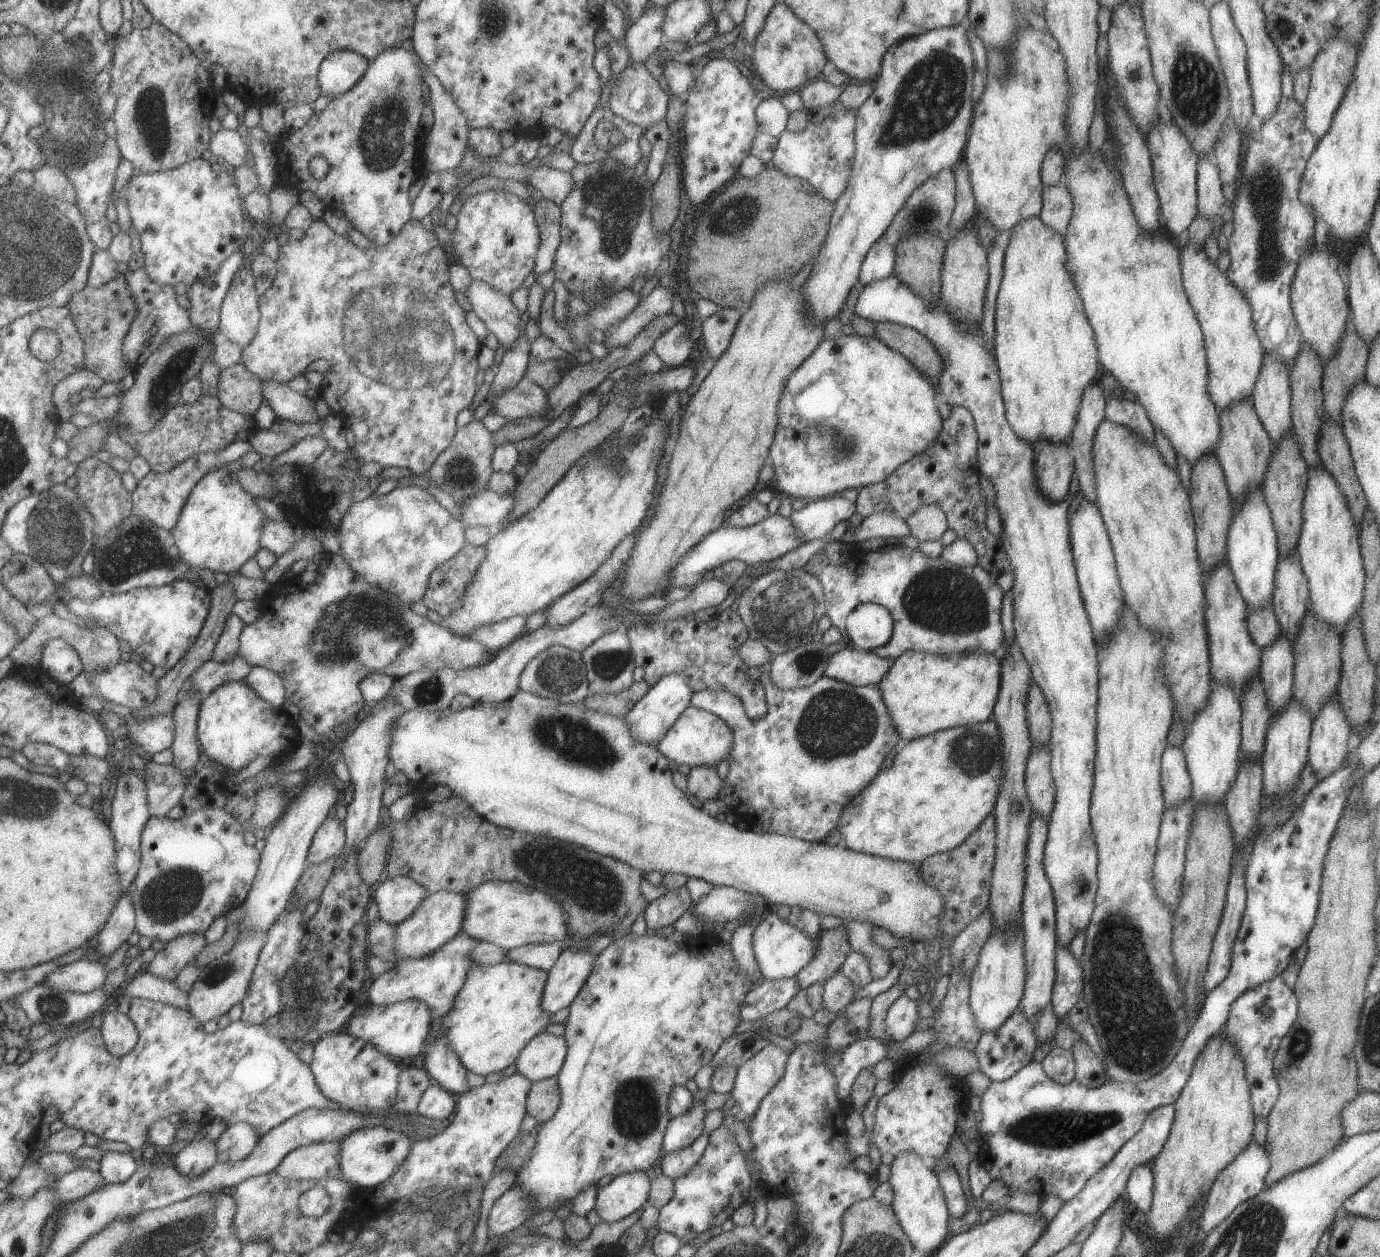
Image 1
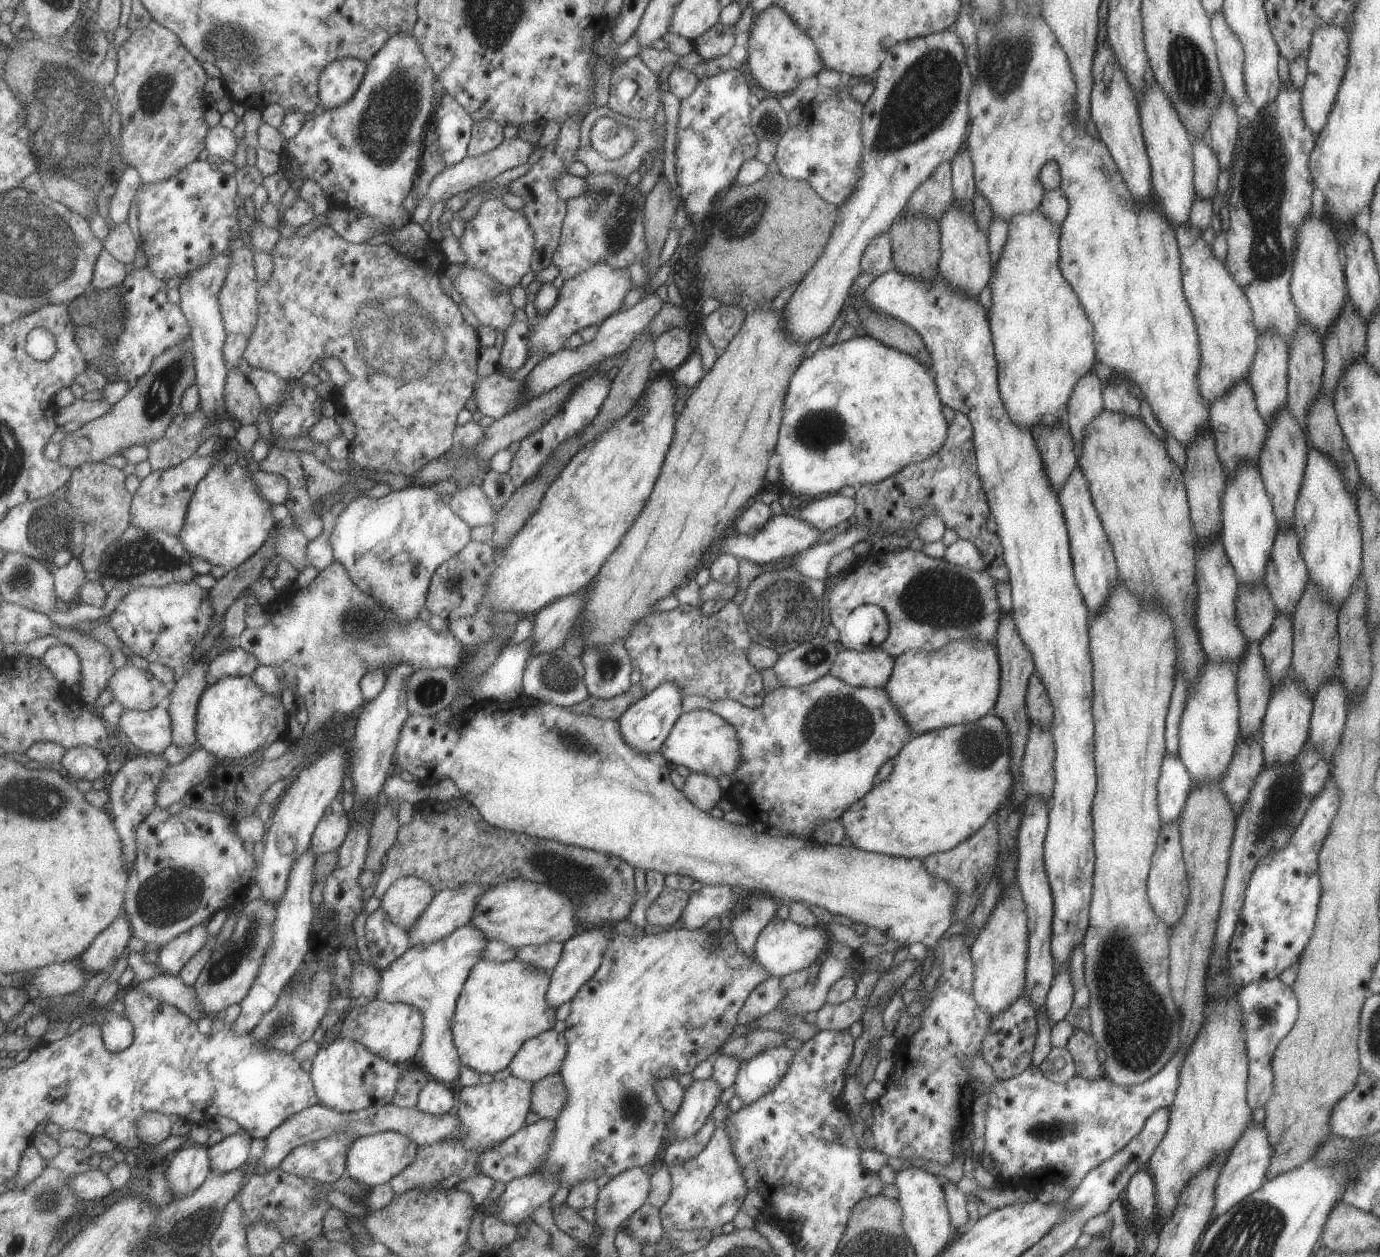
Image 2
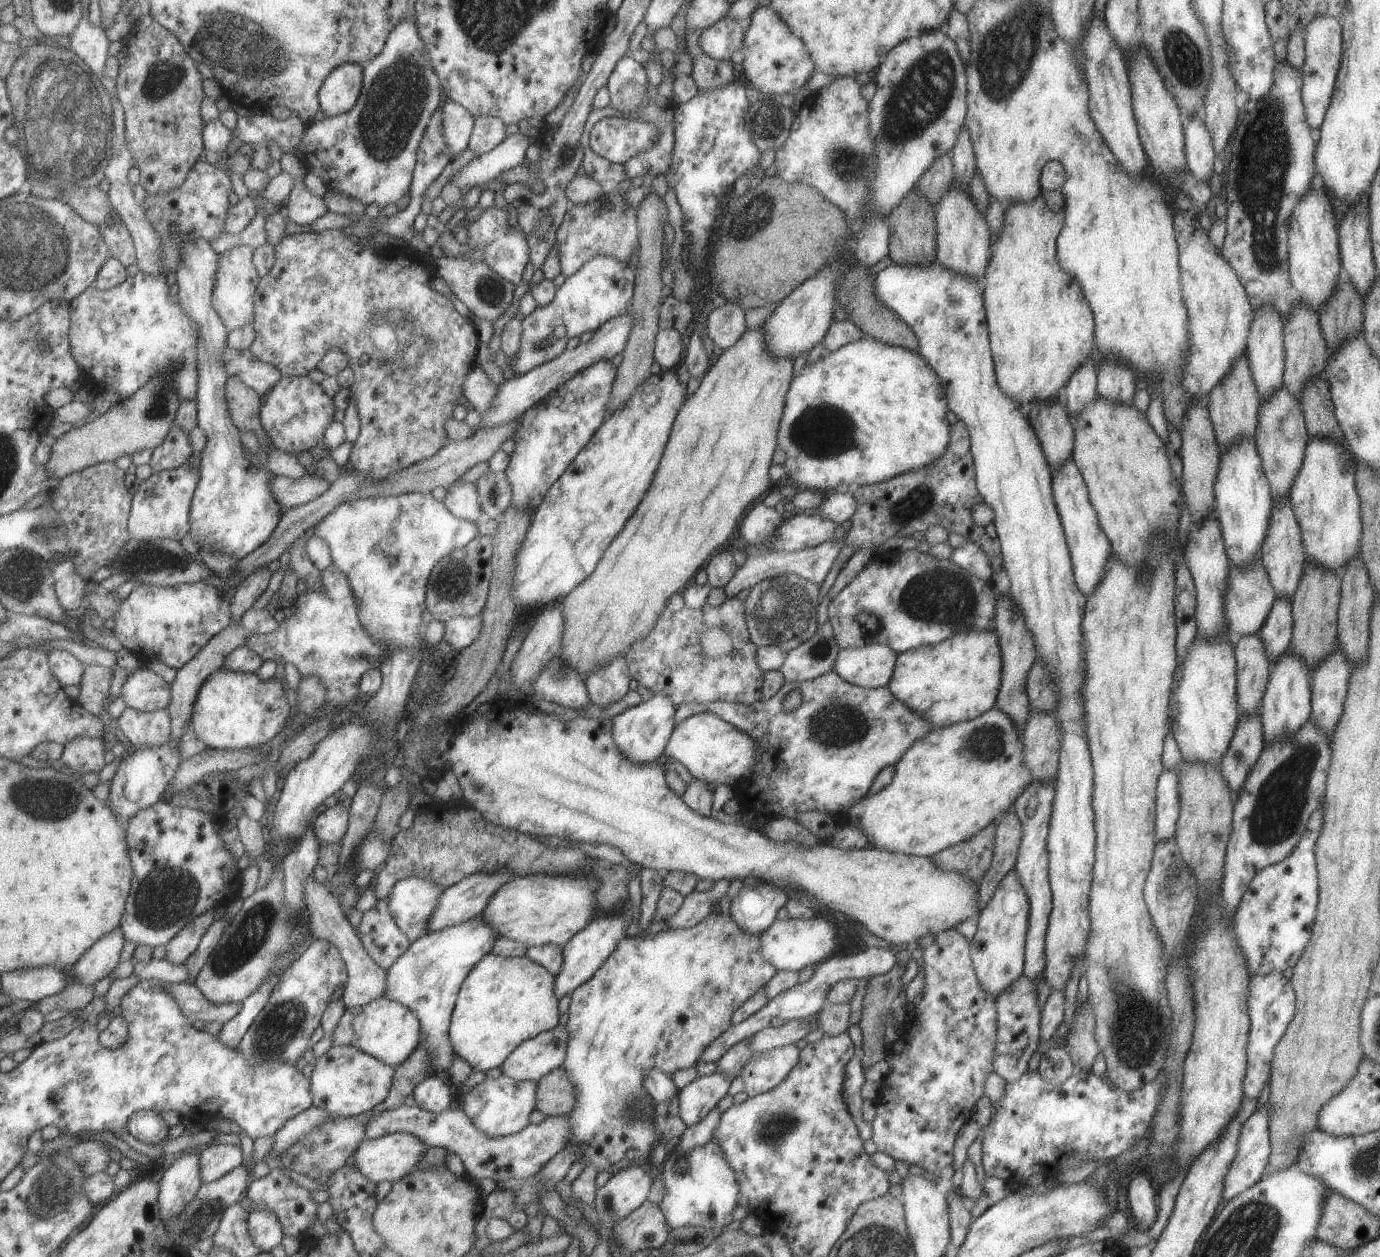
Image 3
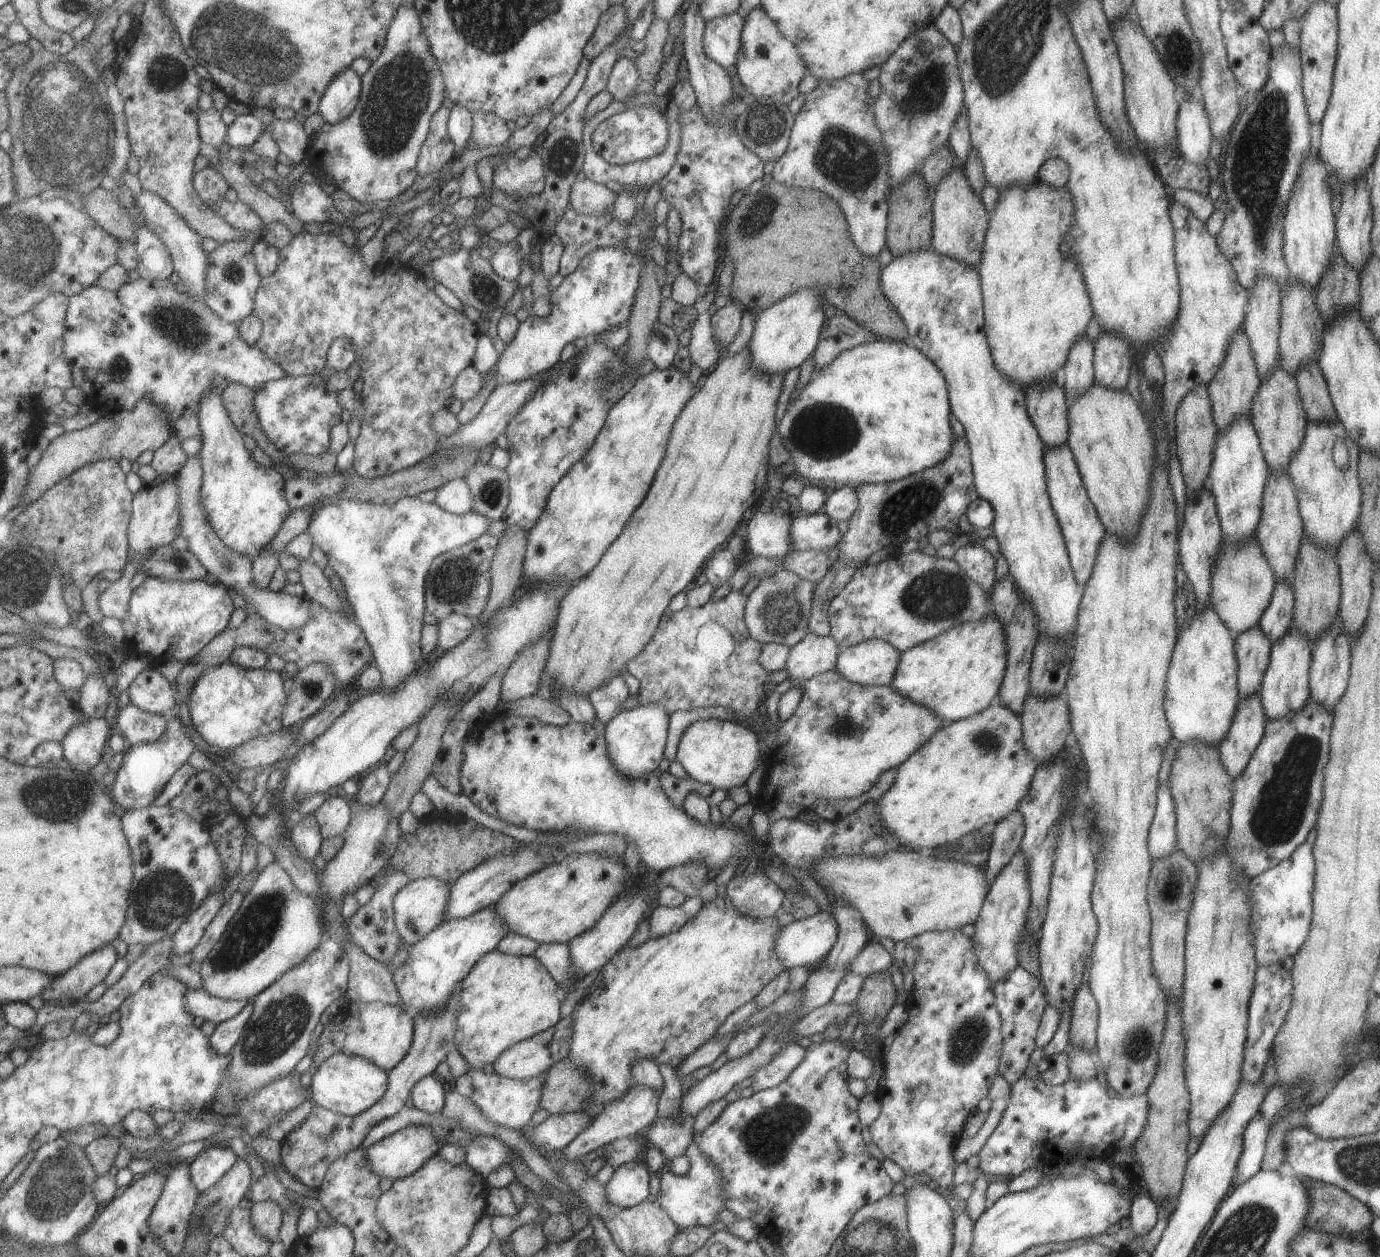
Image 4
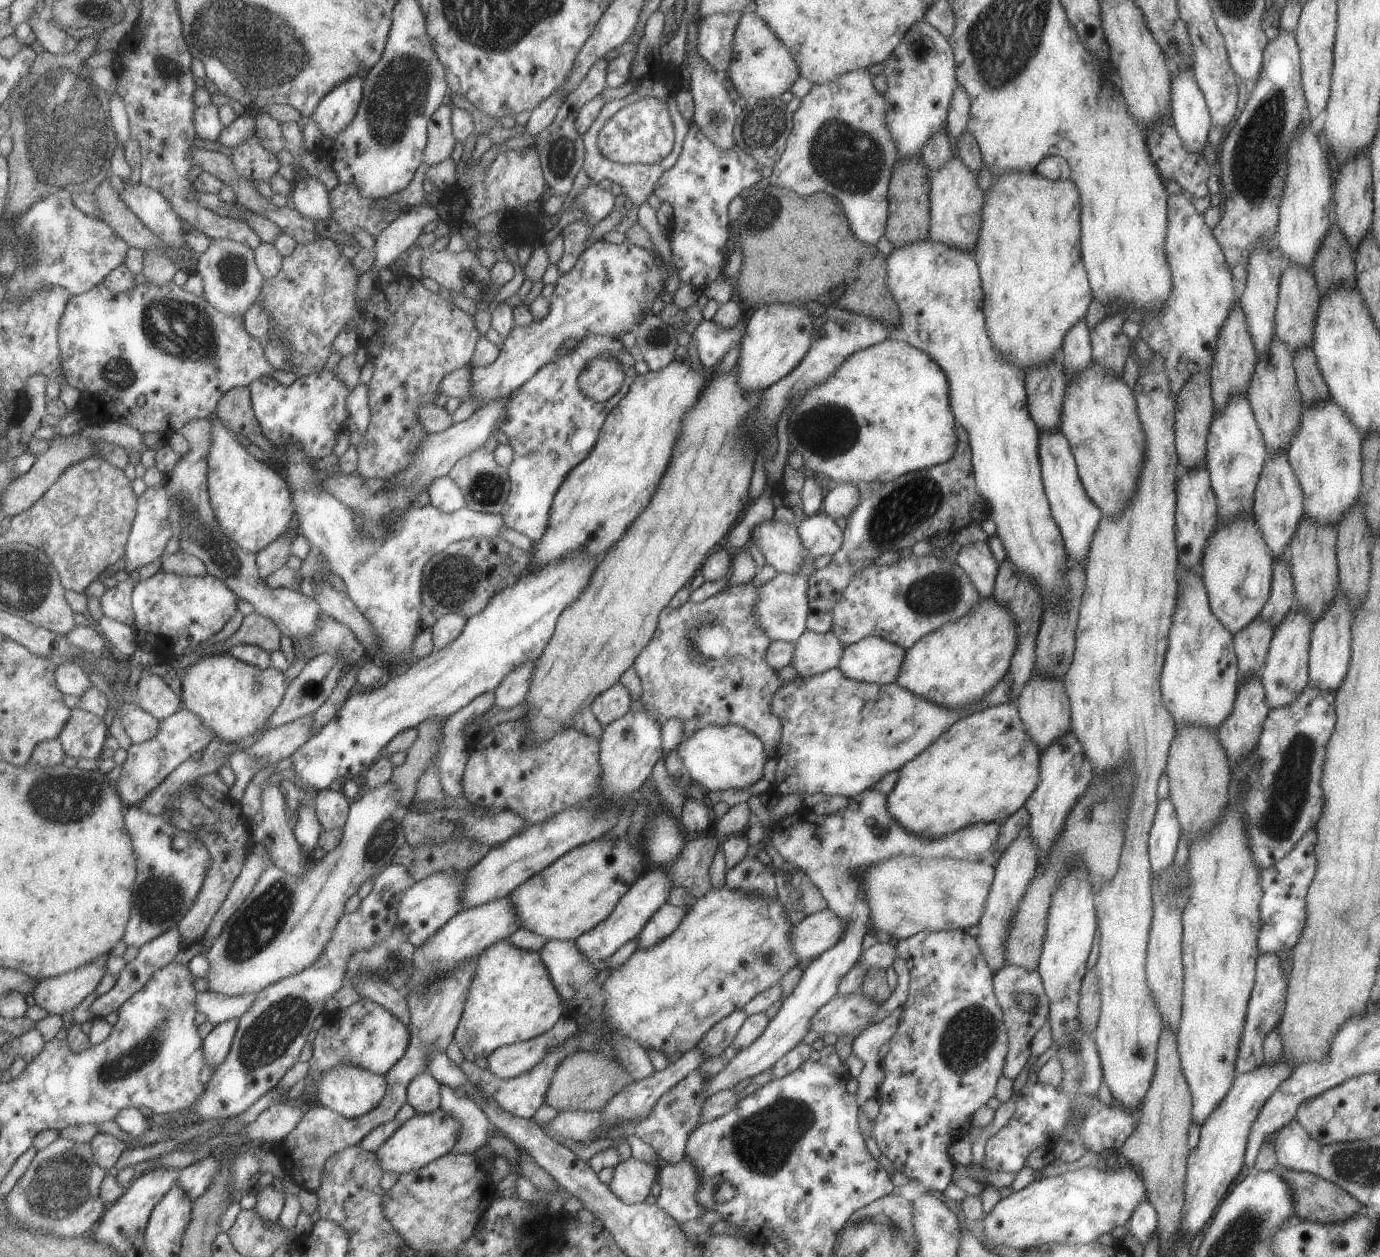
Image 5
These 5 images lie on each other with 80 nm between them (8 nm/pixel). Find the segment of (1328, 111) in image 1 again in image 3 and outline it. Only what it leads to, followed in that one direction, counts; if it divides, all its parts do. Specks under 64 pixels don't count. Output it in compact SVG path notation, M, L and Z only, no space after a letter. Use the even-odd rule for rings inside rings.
M1317 15L1304 26L1304 63L1302 72L1301 100L1307 124L1319 128L1325 111L1332 101L1335 77L1342 51L1341 25L1339 19L1329 15Z

